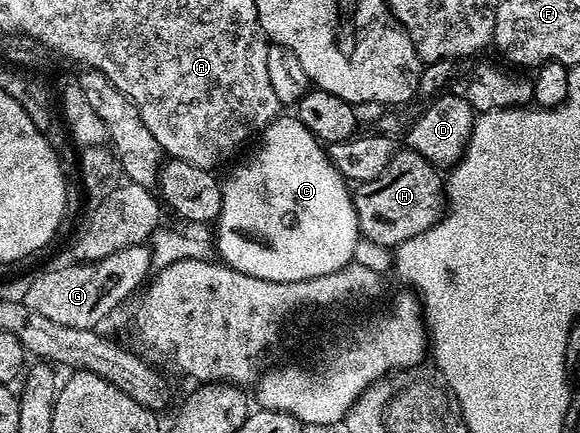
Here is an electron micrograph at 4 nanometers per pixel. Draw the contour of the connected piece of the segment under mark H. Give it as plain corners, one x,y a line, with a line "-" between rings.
414,150
396,151
380,177
360,183
353,199
362,239
392,250
417,234
425,234
447,211
445,180
440,169

